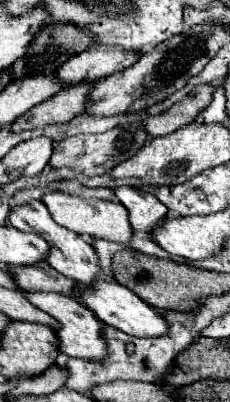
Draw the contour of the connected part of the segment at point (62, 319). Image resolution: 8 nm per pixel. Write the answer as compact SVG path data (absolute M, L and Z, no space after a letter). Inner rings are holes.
M25 292L25 298L33 302L39 310L47 312L59 322L59 330L55 330L57 340L59 340L59 352L65 356L75 356L75 358L103 358L105 356L105 342L101 342L101 322L85 310L75 298L65 296L65 294L51 294L51 292Z

